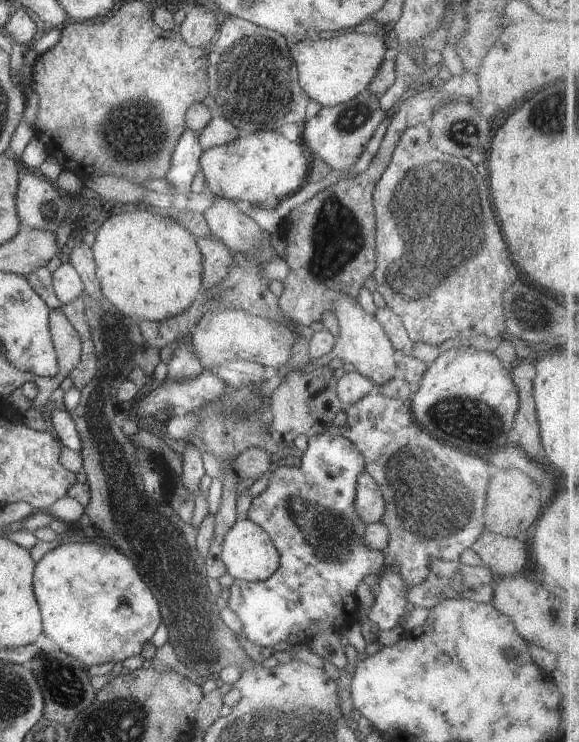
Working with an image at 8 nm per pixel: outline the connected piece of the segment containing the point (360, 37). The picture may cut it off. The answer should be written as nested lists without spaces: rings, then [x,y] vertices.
[[[348,30],[341,32],[337,38],[328,40],[302,40],[290,48],[290,54],[300,74],[300,87],[308,99],[320,107],[334,107],[367,91],[387,50],[383,33],[366,35]]]

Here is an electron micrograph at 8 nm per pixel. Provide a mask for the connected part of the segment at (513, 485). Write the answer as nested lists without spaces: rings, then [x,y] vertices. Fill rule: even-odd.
[[[515,468],[499,469],[488,486],[485,529],[493,534],[516,539],[522,532],[532,531],[535,521],[541,516],[545,505],[542,494],[533,478]]]

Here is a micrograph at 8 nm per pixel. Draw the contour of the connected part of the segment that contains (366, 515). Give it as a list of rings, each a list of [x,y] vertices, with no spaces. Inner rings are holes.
[[[370,474],[358,476],[354,502],[355,512],[364,525],[378,523],[385,514],[385,499]]]

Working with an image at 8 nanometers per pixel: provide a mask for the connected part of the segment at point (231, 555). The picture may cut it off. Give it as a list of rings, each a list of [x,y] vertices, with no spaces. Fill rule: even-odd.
[[[239,519],[224,538],[221,560],[227,573],[242,581],[264,581],[280,568],[279,553],[272,545],[268,534],[249,519]]]

